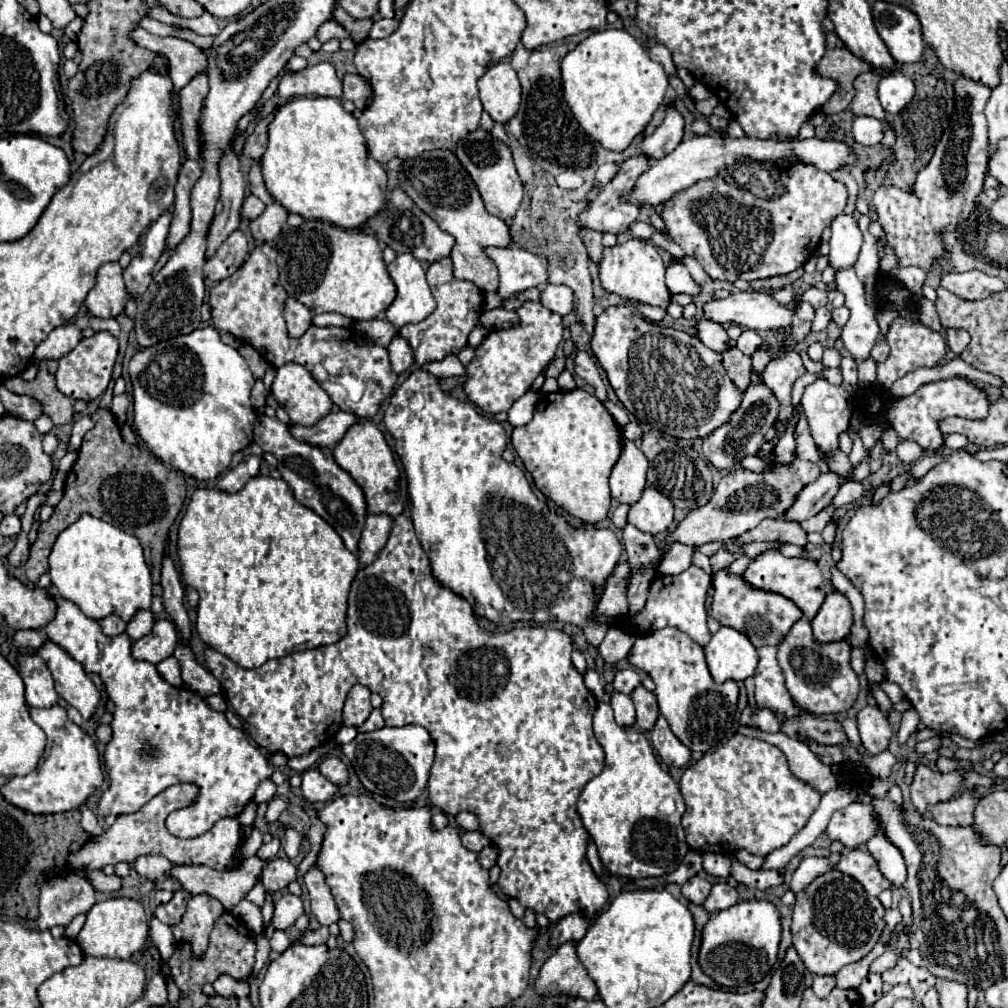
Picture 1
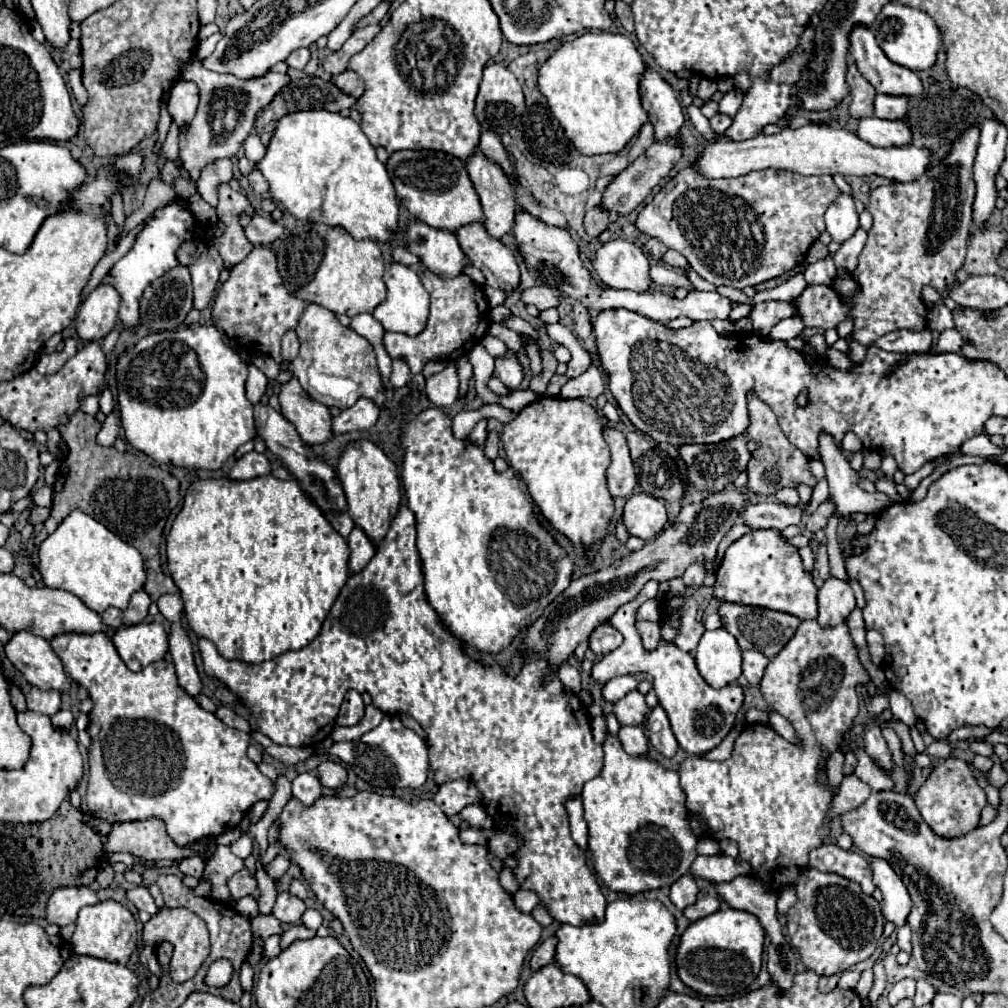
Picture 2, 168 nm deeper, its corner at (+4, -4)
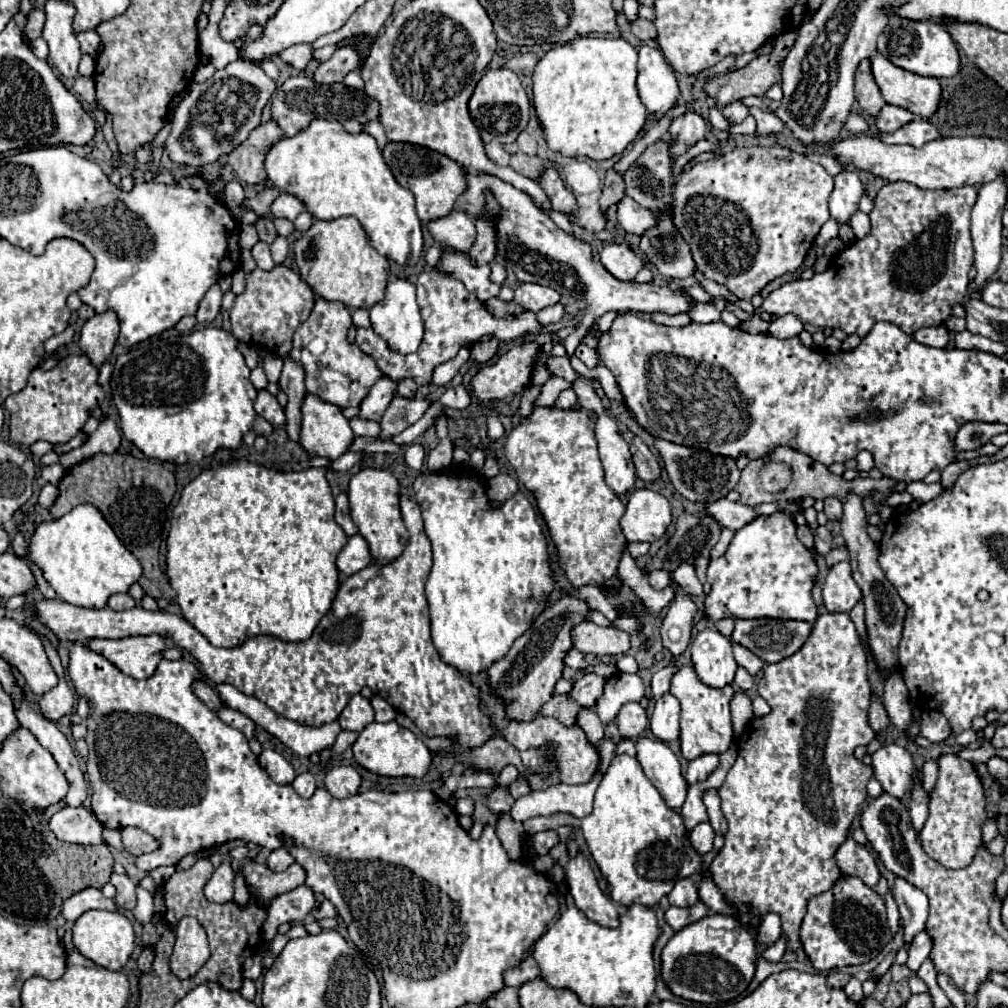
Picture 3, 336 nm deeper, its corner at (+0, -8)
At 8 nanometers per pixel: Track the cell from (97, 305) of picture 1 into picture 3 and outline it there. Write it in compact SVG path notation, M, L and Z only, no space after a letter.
M107 311L85 321L79 345L83 353L91 359L91 363L95 367L101 367L111 357L117 335L119 335L117 315L113 311Z

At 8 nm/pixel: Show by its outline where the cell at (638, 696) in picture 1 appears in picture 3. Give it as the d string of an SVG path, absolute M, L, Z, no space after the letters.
M625 703L615 721L625 739L637 739L647 727L647 713L639 703Z

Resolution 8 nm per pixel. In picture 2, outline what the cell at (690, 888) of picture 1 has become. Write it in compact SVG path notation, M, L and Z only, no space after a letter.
M683 875L681 879L677 879L671 885L671 895L669 897L671 897L671 901L675 903L677 909L685 909L691 903L695 903L697 893L699 893L699 887L697 887L695 879L691 875Z

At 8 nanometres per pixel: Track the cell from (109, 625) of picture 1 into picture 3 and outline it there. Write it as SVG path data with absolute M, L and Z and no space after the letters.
M127 593L127 595L111 595L111 599L109 599L107 605L109 605L111 609L115 609L115 611L123 611L123 609L135 607L137 603L135 603L135 599Z

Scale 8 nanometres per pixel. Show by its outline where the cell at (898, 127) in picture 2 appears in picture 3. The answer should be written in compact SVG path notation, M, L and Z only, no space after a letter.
M913 119L911 123L903 125L899 131L895 133L877 133L877 139L881 139L883 143L905 143L905 145L913 145L913 147L921 147L927 141L933 141L939 137L937 127L933 127L931 123L927 123L925 119Z

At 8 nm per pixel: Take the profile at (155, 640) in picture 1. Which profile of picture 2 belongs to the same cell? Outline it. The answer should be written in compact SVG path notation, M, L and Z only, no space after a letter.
M139 623L121 627L113 633L117 653L131 671L141 671L149 663L161 661L169 649L167 633L161 623Z

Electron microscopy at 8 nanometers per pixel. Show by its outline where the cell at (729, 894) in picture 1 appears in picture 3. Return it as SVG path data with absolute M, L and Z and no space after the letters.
M697 901L697 905L687 907L687 909L669 907L669 909L665 911L665 921L667 921L675 931L679 931L679 929L683 929L683 927L687 927L687 925L699 921L699 919L705 917L707 913L709 913L707 905L705 905L703 901Z

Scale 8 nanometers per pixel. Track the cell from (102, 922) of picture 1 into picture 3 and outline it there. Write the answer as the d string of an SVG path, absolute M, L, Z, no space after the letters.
M87 911L73 923L73 945L83 957L91 959L93 963L111 971L119 971L129 961L129 955L135 949L135 935L129 919L123 913Z

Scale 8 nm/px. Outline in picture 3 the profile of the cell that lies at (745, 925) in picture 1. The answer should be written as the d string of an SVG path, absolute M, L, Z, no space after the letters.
M709 913L677 931L661 953L661 977L669 991L695 1003L729 1003L739 997L755 975L757 943L737 919Z

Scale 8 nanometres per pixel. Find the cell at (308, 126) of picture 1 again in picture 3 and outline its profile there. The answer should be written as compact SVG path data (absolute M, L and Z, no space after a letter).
M313 119L311 125L293 135L279 139L265 157L265 171L267 177L273 181L275 187L279 187L283 193L297 195L305 205L307 211L321 219L331 221L343 215L353 215L361 221L365 227L371 245L385 257L393 259L399 265L415 265L423 251L423 235L421 235L421 219L415 211L415 197L409 189L401 187L391 169L387 167L375 139L369 133L349 135L345 133L343 125L337 121L325 121L325 119Z

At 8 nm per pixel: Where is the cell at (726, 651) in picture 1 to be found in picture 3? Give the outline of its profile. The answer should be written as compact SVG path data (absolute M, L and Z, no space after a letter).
M705 629L691 643L691 661L699 679L709 687L725 687L733 681L737 663L733 659L731 639L719 631Z

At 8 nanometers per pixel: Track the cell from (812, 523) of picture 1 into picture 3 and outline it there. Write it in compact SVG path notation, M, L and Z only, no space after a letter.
M827 497L825 499L825 513L827 513L829 521L839 521L843 517L843 503L835 497Z

